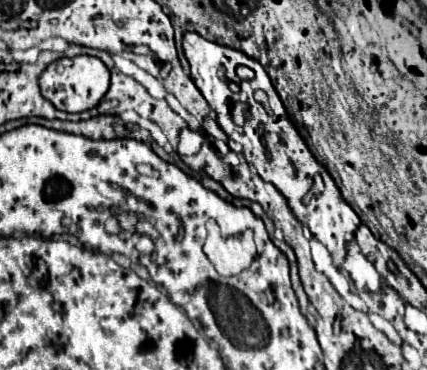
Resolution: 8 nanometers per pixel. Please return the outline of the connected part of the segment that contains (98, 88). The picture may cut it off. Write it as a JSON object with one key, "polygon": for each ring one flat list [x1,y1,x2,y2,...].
{"polygon":[[76,55,76,57,62,57,52,61,44,73,40,75,40,93,48,99,56,109,68,113,80,113,96,107,110,85,110,71,108,67,90,55]]}

